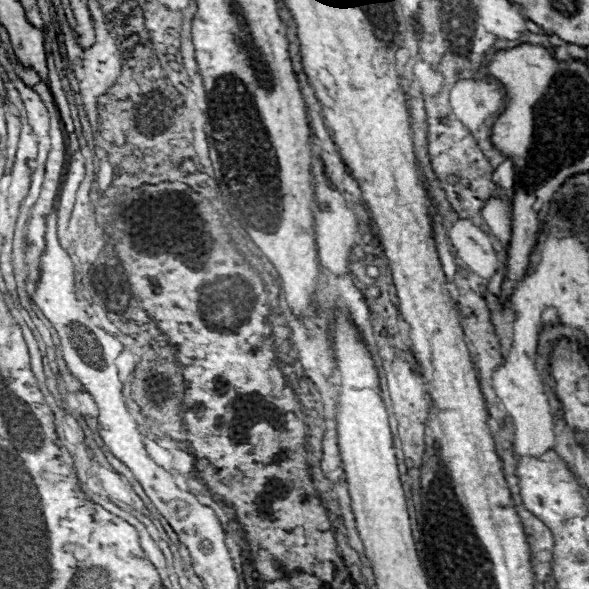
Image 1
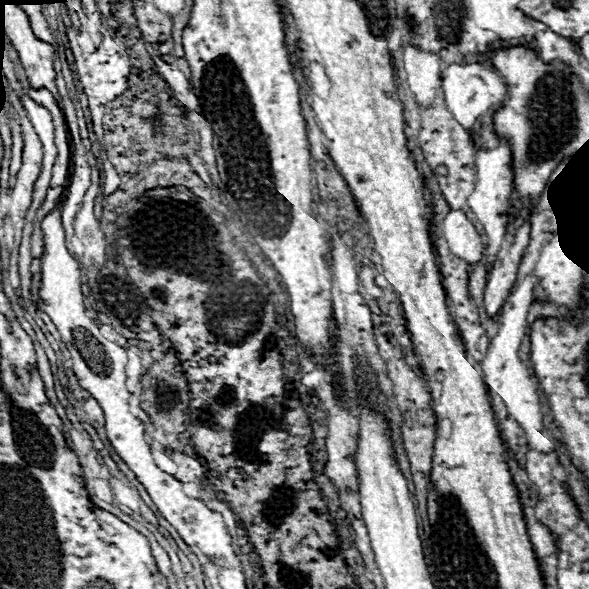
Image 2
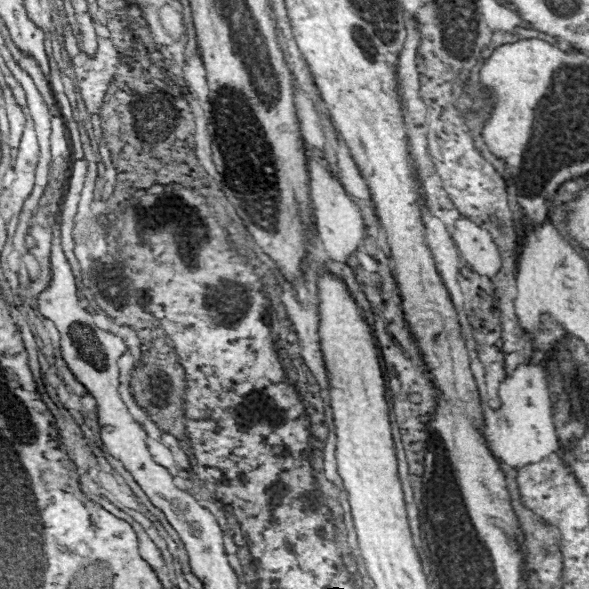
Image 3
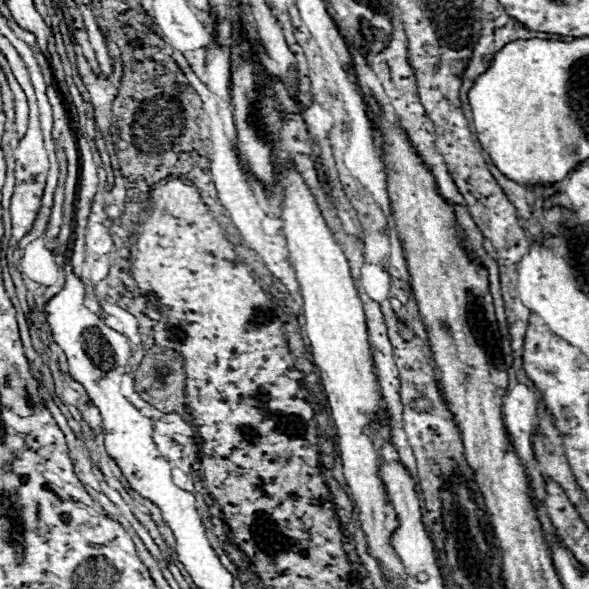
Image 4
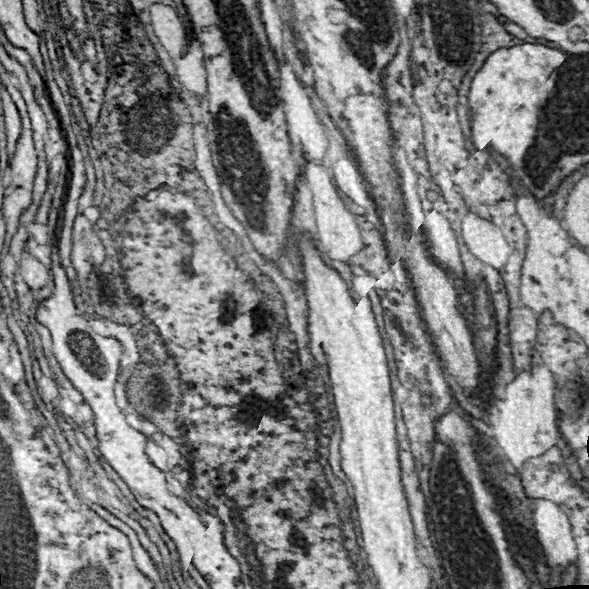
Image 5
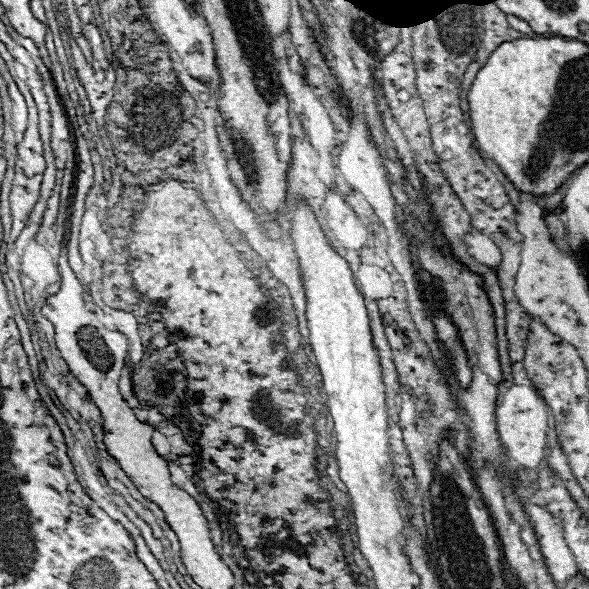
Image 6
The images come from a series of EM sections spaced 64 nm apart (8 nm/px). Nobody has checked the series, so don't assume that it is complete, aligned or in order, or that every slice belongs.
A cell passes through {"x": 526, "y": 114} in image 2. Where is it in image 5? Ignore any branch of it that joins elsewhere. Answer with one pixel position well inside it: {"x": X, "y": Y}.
{"x": 550, "y": 102}

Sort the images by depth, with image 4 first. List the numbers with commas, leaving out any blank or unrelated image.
4, 6, 5, 3, 1, 2

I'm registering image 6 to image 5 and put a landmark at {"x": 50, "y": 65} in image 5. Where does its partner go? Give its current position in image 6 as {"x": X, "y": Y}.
{"x": 55, "y": 58}

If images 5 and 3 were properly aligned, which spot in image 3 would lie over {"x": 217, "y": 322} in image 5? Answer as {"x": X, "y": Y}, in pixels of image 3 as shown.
{"x": 222, "y": 315}

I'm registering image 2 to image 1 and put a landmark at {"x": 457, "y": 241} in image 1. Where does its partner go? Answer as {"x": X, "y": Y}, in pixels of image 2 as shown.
{"x": 449, "y": 233}

